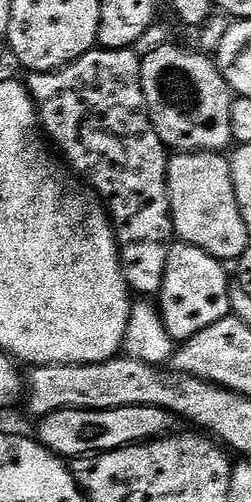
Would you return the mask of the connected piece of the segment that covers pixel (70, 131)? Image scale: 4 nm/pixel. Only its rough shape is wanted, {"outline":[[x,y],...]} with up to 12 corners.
{"outline":[[131,48],[32,73],[42,133],[107,207],[127,285],[175,238]]}

